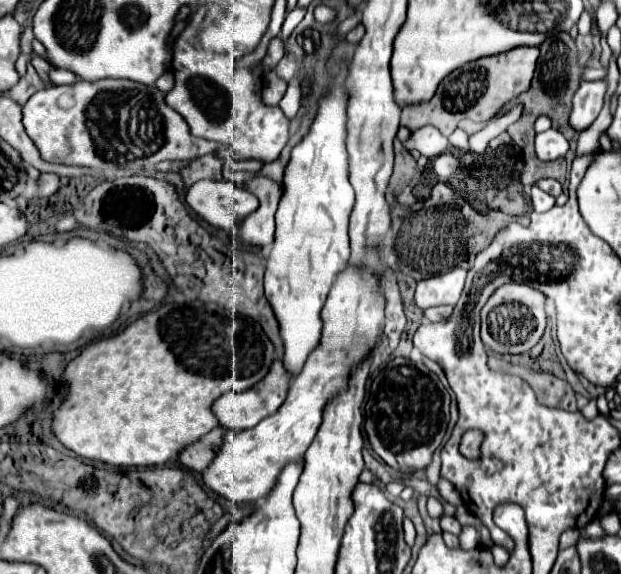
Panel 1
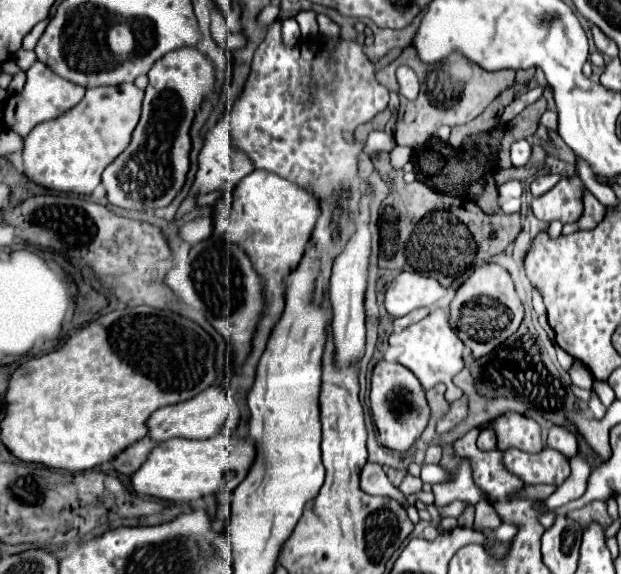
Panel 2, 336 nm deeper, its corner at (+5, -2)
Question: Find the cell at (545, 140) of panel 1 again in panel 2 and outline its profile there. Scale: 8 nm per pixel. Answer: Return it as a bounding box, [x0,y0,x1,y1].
[510,141,532,167]

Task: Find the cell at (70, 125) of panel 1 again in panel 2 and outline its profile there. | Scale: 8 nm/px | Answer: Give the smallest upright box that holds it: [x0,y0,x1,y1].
[24,83,144,195]

